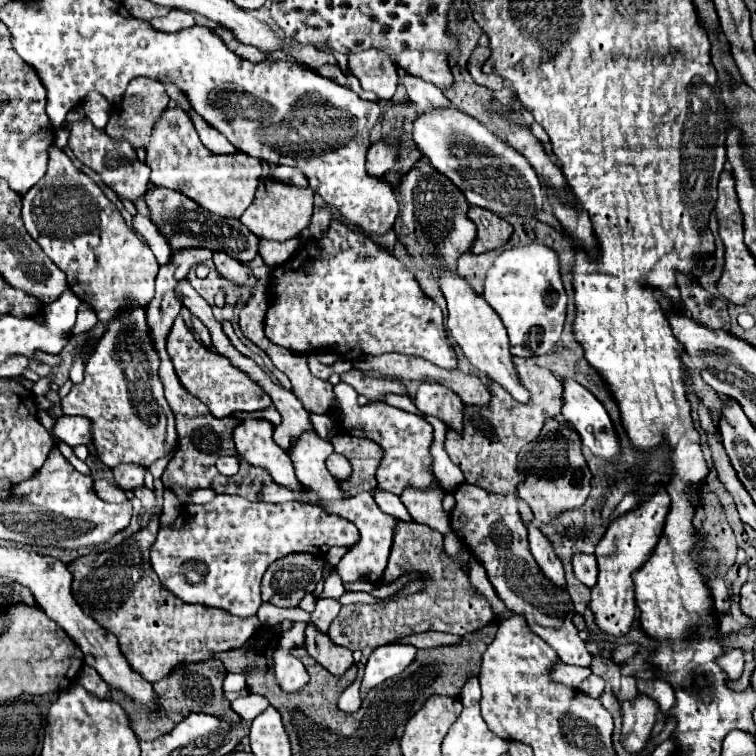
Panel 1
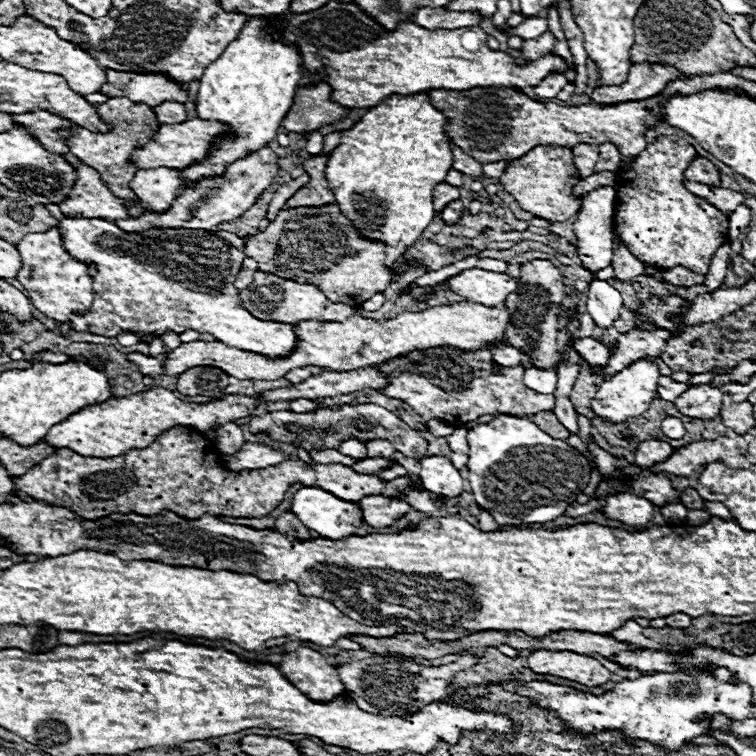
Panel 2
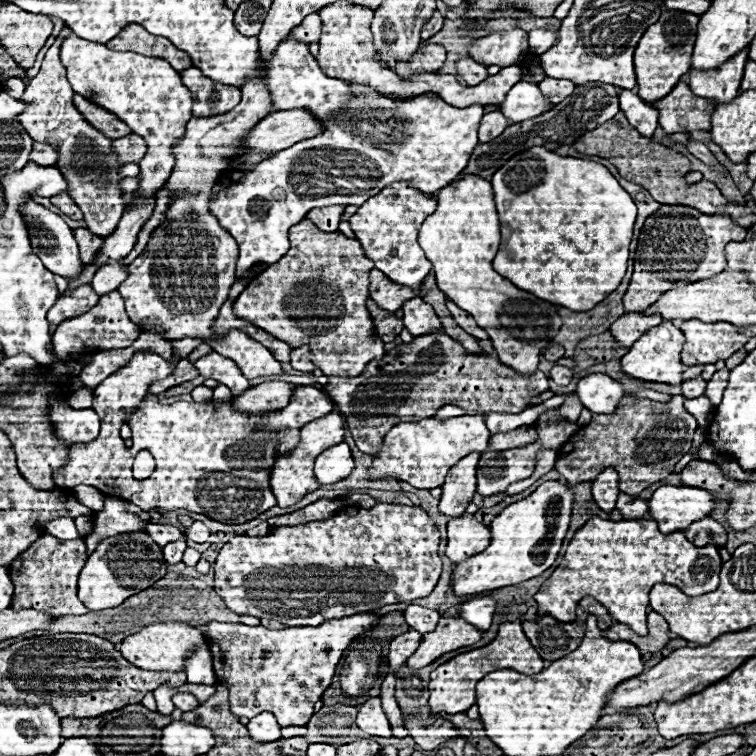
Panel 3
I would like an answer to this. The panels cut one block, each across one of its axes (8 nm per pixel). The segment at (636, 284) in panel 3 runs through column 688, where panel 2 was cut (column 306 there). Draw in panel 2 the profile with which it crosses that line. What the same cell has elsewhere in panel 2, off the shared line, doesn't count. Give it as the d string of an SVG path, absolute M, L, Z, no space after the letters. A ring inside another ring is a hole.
M338 204L320 208L288 208L268 224L266 230L244 238L244 252L258 262L258 270L278 274L294 282L308 282L324 290L332 302L360 308L370 296L384 292L402 274L384 266L384 244L360 240Z

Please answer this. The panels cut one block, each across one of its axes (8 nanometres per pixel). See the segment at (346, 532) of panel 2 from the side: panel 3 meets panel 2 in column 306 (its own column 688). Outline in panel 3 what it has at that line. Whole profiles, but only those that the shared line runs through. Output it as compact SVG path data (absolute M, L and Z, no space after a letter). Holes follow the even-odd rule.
M660 486L652 498L650 516L658 522L662 534L686 530L690 524L706 518L716 508L718 500L710 490L692 486Z

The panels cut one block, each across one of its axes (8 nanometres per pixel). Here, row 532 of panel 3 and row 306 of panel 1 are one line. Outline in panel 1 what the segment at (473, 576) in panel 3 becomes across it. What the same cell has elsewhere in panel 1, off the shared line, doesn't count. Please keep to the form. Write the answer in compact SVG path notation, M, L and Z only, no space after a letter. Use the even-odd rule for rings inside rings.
M528 244L502 252L486 274L482 296L504 322L512 356L542 356L558 342L566 318L566 290L560 280L558 256L550 248Z

